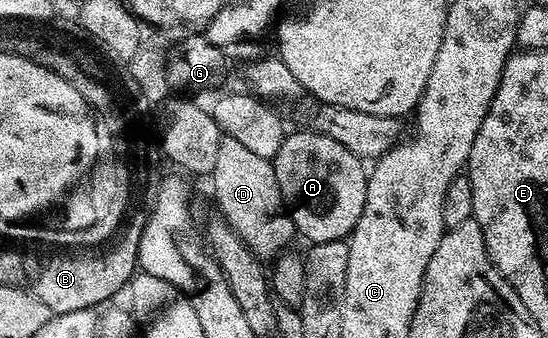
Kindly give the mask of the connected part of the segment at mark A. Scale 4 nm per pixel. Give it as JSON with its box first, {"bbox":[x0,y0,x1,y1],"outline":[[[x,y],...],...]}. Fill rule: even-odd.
{"bbox":[274,131,368,245],"outline":[[[296,131],[285,136],[274,160],[282,195],[301,236],[314,245],[323,240],[337,244],[342,229],[356,229],[361,221],[368,198],[368,175],[364,173],[363,161],[350,152],[339,137],[320,132]]]}

